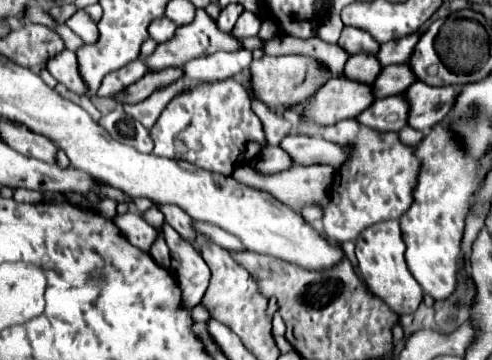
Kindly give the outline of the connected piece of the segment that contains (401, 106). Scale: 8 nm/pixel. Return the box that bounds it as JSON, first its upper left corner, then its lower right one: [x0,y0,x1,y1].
[357,96,407,132]

